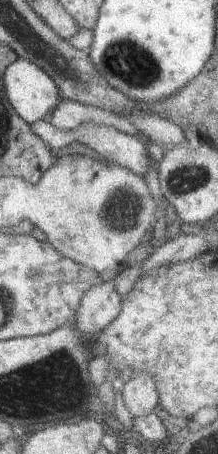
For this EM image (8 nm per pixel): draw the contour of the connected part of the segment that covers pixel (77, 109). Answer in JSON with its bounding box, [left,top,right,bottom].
[50,96,150,147]

